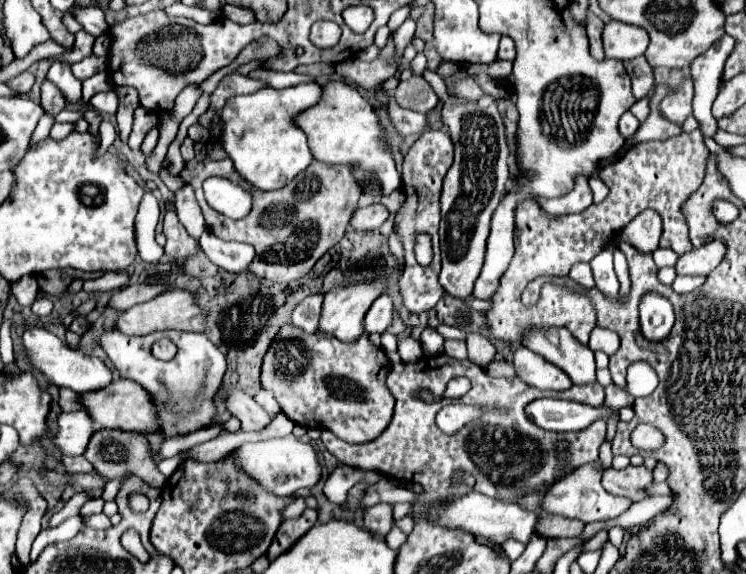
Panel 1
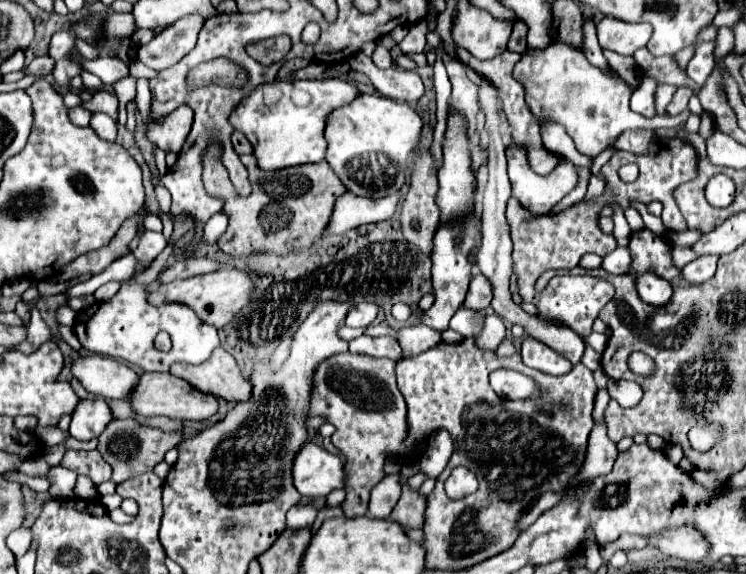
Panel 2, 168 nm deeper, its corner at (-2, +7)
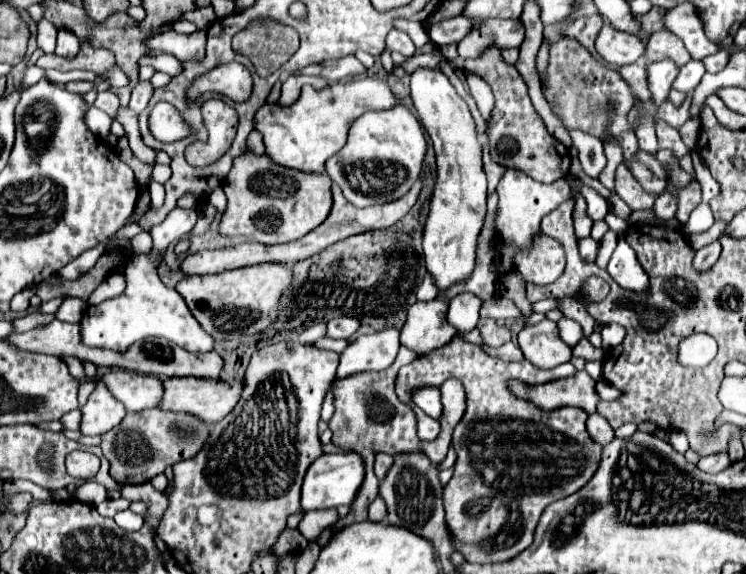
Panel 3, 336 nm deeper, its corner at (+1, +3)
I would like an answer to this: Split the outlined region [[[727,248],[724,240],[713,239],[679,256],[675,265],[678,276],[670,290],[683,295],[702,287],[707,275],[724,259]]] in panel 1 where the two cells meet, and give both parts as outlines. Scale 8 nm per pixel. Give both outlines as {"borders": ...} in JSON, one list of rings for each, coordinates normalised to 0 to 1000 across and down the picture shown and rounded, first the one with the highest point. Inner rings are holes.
{"borders":[[[[956,416],[937,432],[925,434],[910,446],[905,462],[908,479],[948,483],[968,456],[975,432],[971,418]]],[[[912,481],[905,483],[902,497],[899,497],[898,505],[909,509],[910,512],[922,512],[922,509],[929,509],[929,505],[941,500],[945,493],[945,481]]]]}

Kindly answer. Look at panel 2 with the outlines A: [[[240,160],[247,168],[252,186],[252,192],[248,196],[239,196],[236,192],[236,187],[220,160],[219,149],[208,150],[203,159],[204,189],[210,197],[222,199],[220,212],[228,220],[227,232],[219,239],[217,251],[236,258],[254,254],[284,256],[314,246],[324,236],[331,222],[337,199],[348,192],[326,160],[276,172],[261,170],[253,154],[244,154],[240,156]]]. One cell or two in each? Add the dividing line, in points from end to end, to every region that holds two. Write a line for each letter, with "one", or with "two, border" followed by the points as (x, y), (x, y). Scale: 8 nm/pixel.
A: one

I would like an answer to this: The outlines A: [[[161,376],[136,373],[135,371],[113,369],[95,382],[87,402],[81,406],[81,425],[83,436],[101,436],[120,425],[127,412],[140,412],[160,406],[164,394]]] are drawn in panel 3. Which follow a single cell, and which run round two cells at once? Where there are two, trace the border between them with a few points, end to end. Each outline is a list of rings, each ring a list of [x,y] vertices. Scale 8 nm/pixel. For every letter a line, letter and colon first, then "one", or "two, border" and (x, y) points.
A: two, border (103, 378), (105, 387), (127, 411)

